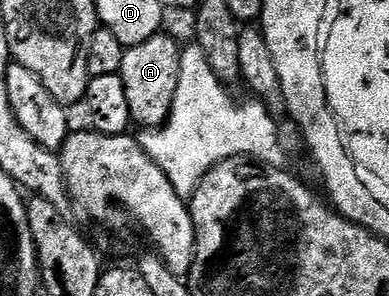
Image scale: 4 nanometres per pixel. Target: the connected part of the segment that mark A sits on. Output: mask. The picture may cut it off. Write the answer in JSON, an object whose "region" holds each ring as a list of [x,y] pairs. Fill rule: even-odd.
{"region":[[[168,32],[151,36],[143,44],[128,47],[121,65],[121,79],[127,88],[127,104],[131,107],[131,116],[141,128],[160,128],[164,126],[171,108],[175,104],[175,92],[179,88],[181,75],[182,47]]]}

